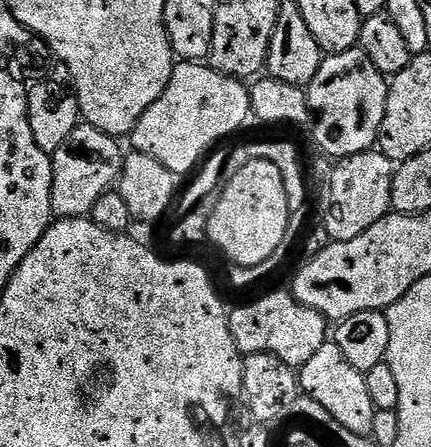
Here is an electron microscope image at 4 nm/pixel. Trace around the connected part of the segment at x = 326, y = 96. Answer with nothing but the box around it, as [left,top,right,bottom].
[306,46,388,158]

